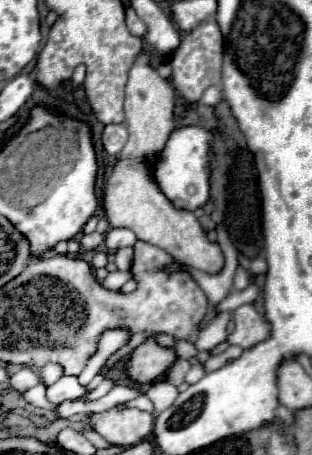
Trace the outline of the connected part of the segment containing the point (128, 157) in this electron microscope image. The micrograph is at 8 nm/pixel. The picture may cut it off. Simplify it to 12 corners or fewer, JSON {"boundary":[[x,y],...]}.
{"boundary":[[142,52],[124,102],[128,142],[106,182],[112,228],[220,274],[224,254],[154,168],[176,92]]}

